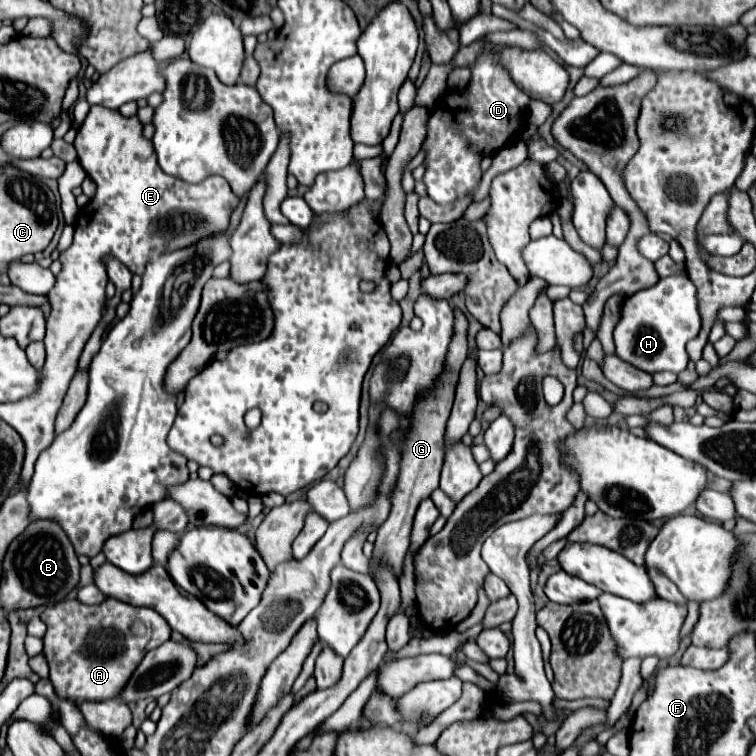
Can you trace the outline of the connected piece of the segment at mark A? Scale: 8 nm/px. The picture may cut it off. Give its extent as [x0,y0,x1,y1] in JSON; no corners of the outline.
[40,598,170,706]

